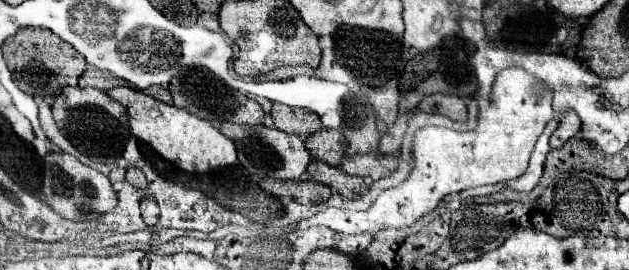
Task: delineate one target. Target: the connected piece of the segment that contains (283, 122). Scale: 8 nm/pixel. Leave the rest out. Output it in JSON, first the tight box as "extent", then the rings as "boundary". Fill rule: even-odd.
{"extent":[271,104,321,136],"boundary":[[[273,104],[271,118],[275,122],[275,128],[297,136],[309,136],[321,130],[319,116],[309,110],[293,110],[283,104]]]}

